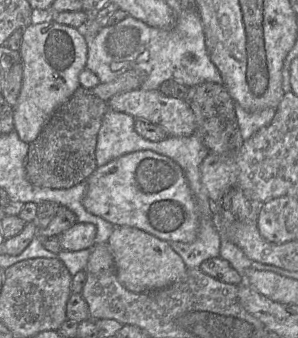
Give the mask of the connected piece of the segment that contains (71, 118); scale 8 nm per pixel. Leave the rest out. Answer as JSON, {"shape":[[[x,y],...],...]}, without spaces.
{"shape":[[[79,87],[58,107],[46,122],[38,137],[29,143],[25,159],[27,180],[40,188],[67,189],[86,181],[95,171],[97,136],[108,102],[96,96],[92,89]]]}

